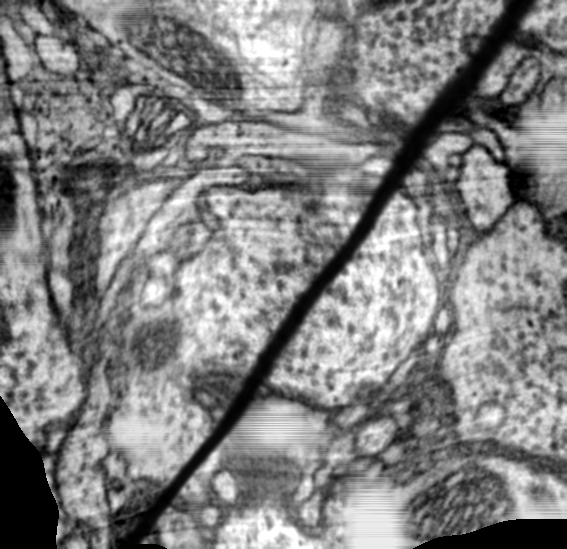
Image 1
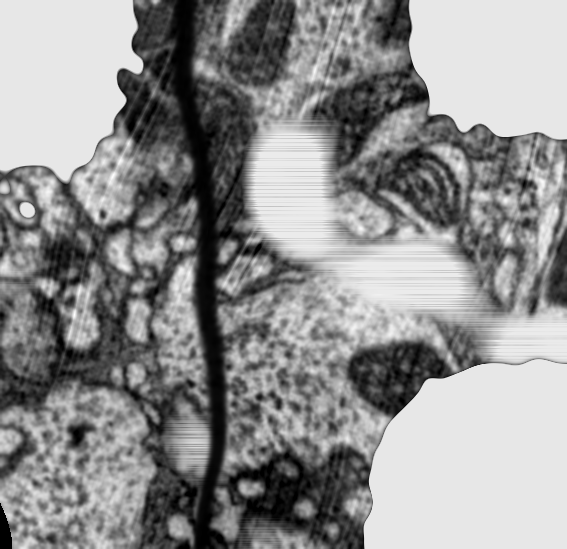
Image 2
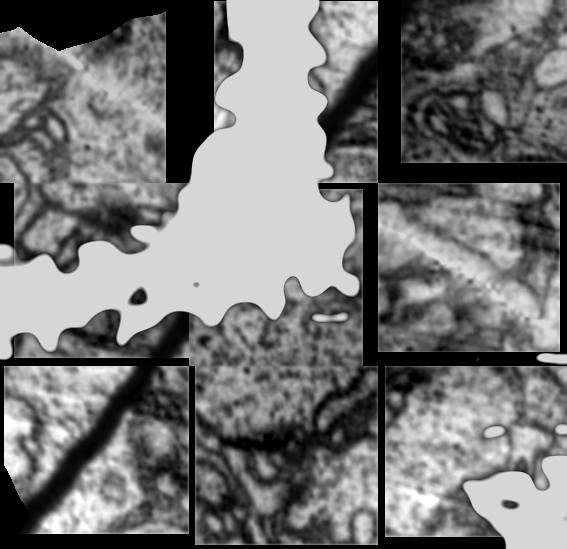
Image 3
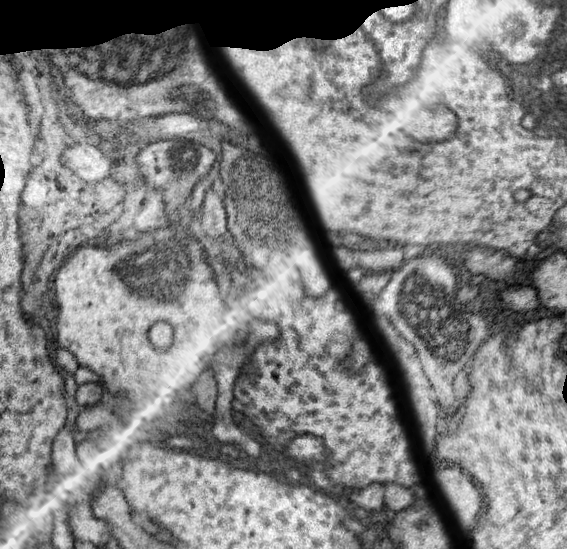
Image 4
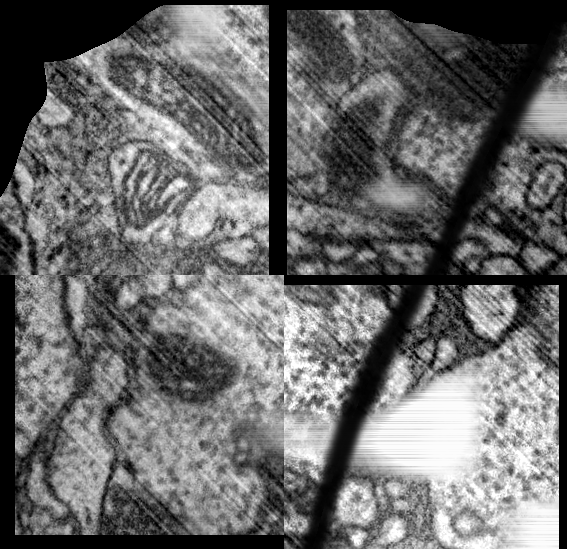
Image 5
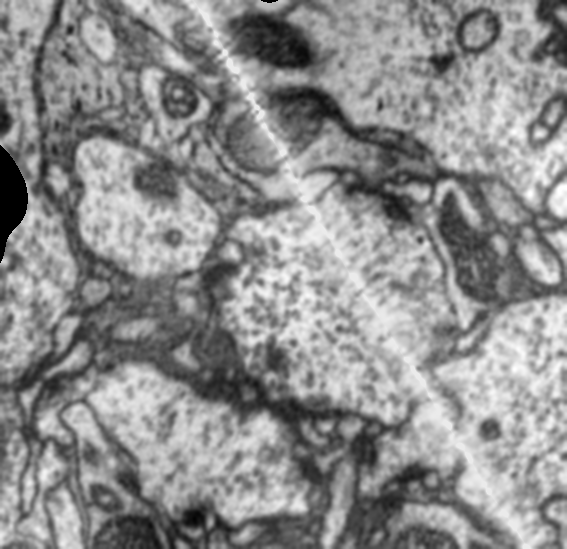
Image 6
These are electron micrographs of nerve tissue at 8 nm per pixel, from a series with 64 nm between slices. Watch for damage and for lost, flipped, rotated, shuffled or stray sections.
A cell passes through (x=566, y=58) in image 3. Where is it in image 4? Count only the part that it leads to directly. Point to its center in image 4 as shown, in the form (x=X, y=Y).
(x=85, y=159)

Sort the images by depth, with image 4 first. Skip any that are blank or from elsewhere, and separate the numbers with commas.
4, 6, 3, 1, 5, 2

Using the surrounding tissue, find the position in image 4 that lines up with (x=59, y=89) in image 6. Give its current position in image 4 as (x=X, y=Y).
(x=46, y=221)

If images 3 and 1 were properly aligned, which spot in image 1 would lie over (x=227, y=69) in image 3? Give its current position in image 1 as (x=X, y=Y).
(x=393, y=0)

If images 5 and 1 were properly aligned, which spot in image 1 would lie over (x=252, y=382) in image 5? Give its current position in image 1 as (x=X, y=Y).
(x=212, y=331)

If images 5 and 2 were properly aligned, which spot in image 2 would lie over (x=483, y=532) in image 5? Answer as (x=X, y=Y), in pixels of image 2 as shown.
(x=102, y=543)

